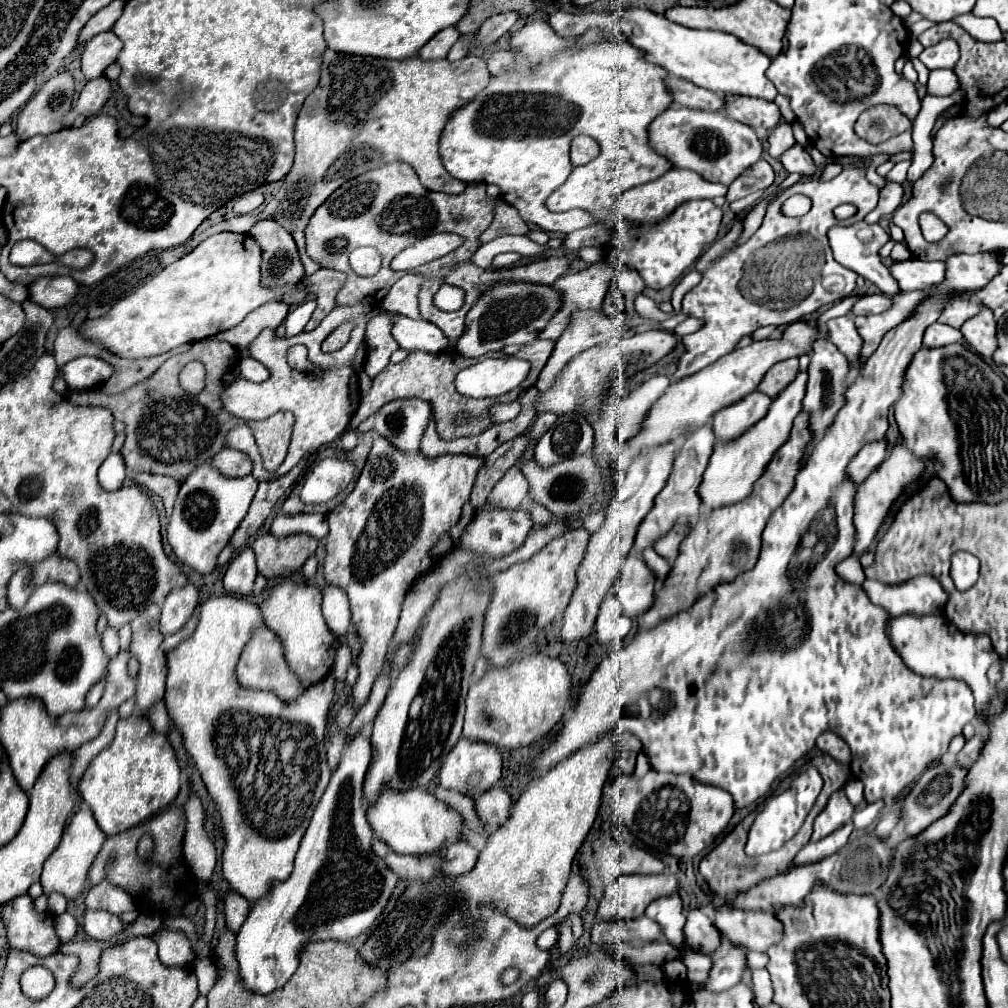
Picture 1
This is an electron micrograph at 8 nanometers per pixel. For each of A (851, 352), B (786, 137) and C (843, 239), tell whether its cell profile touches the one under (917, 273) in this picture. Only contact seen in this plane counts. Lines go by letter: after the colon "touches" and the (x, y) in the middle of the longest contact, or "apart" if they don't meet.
A: apart
B: apart
C: touches (893, 279)

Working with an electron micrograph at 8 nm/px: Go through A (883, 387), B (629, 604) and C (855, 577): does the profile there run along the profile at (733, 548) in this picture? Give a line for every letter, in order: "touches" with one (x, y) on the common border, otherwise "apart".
A: touches (758, 554)
B: touches (650, 607)
C: apart

